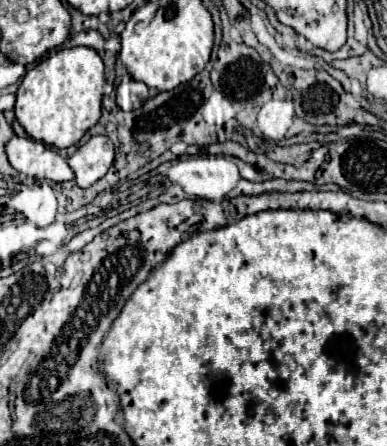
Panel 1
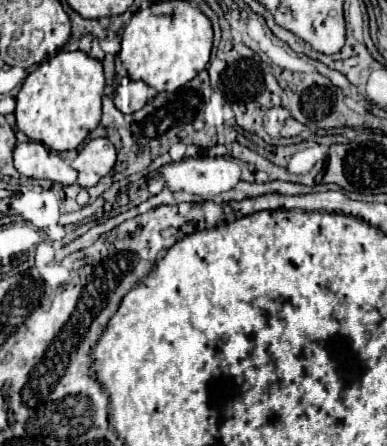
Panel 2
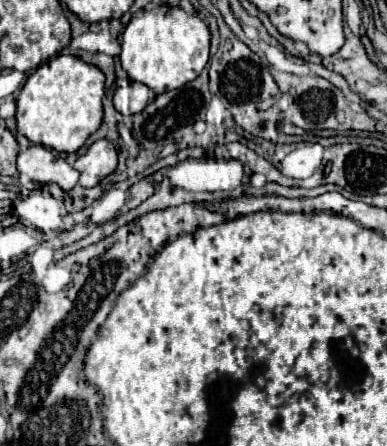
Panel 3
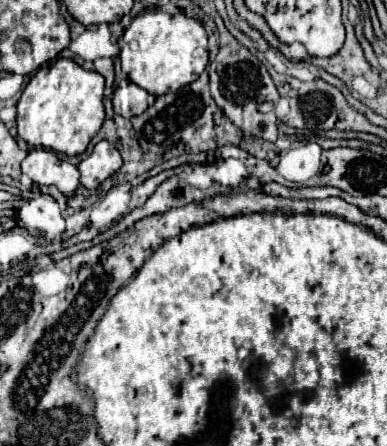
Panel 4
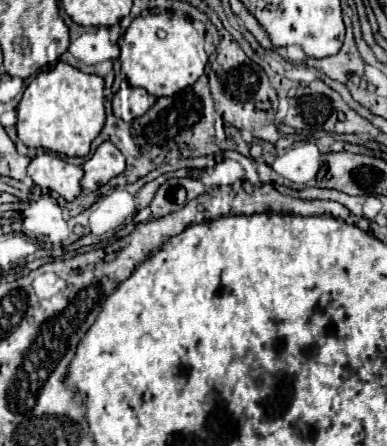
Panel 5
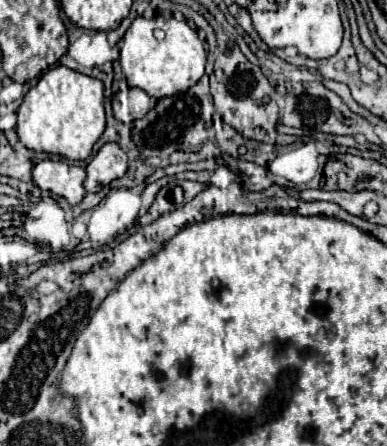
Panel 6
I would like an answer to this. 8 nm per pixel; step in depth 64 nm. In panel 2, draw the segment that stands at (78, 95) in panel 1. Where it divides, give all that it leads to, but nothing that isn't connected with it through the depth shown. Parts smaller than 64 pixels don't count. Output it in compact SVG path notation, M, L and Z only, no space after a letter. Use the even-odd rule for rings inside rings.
M58 52L30 72L16 96L16 126L30 140L56 152L78 148L84 138L100 124L104 72L102 64L88 54Z

